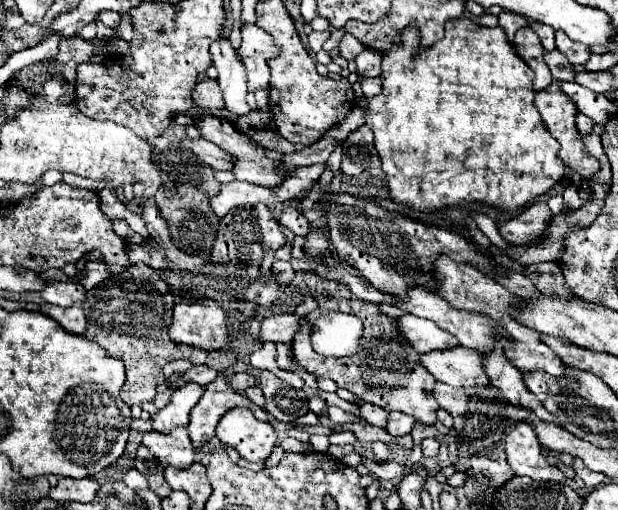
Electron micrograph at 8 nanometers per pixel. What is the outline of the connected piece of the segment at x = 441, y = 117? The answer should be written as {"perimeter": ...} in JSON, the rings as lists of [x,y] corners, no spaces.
{"perimeter":[[[449,20],[445,24],[445,38],[439,40],[437,44],[433,44],[431,48],[417,48],[415,54],[415,34],[419,34],[415,22],[411,26],[407,26],[401,34],[401,44],[395,44],[387,54],[383,54],[383,72],[381,72],[381,94],[379,96],[371,96],[367,98],[367,108],[363,108],[365,112],[365,124],[373,130],[375,134],[375,148],[379,152],[379,158],[383,162],[383,172],[387,176],[387,186],[389,186],[389,196],[395,202],[403,202],[409,204],[415,210],[439,210],[445,206],[465,206],[469,202],[485,202],[485,204],[493,204],[499,208],[507,208],[507,210],[515,210],[519,206],[525,206],[529,202],[533,202],[537,196],[545,194],[555,182],[559,182],[565,176],[565,164],[559,158],[559,142],[551,136],[551,132],[547,130],[545,122],[541,120],[541,116],[537,114],[537,108],[533,104],[533,74],[531,68],[515,54],[515,50],[511,50],[511,42],[507,38],[507,34],[503,32],[501,26],[495,28],[487,28],[487,26],[479,26],[473,20]]]}

